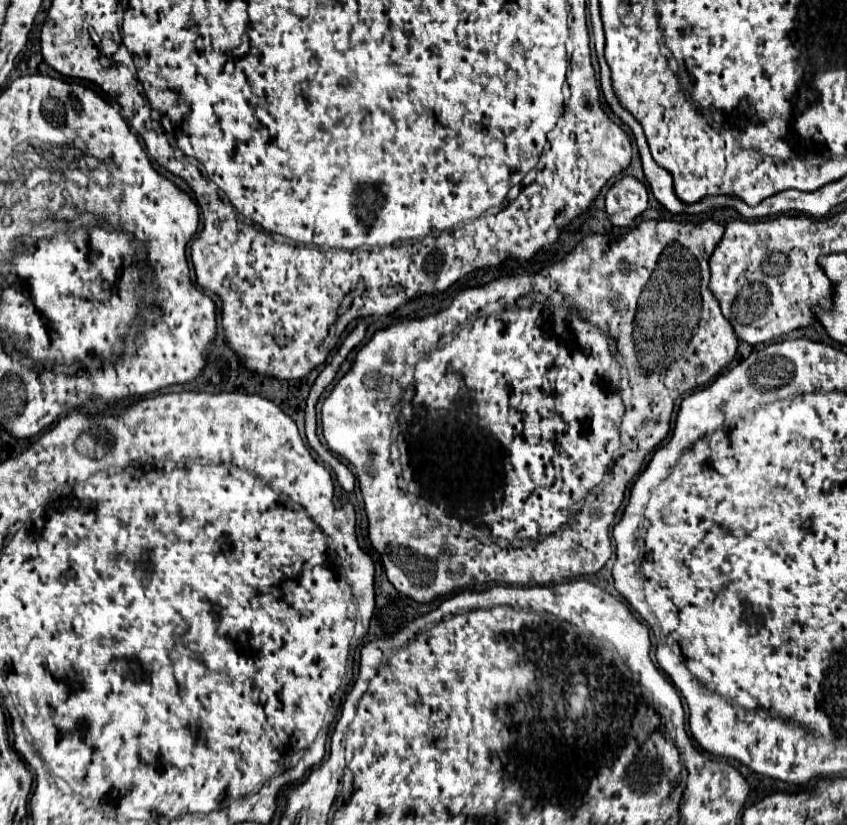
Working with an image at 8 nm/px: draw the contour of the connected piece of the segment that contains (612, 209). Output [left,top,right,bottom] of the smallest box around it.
[605,176,647,228]

